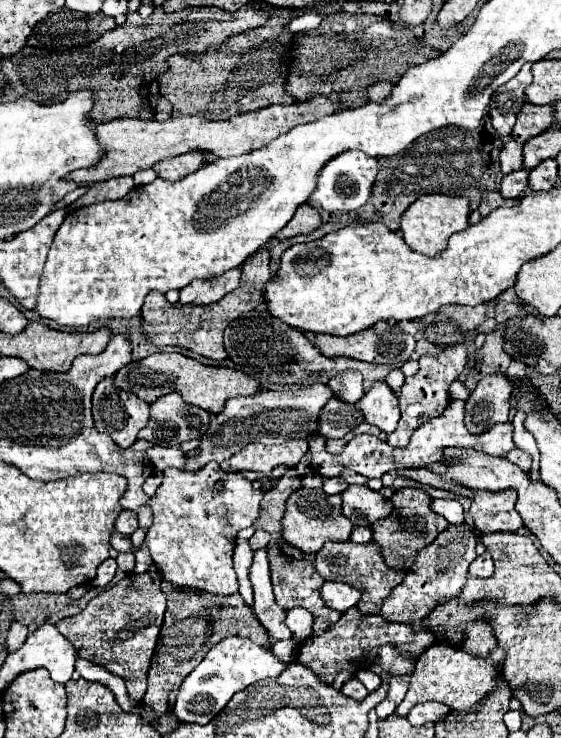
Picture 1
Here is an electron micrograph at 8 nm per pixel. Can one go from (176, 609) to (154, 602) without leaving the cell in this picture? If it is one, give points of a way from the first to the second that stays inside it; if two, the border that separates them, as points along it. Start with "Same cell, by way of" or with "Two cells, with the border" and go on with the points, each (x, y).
Two cells, with the border (147, 684), (149, 666), (152, 662), (166, 610), (166, 596), (160, 587), (162, 580)

